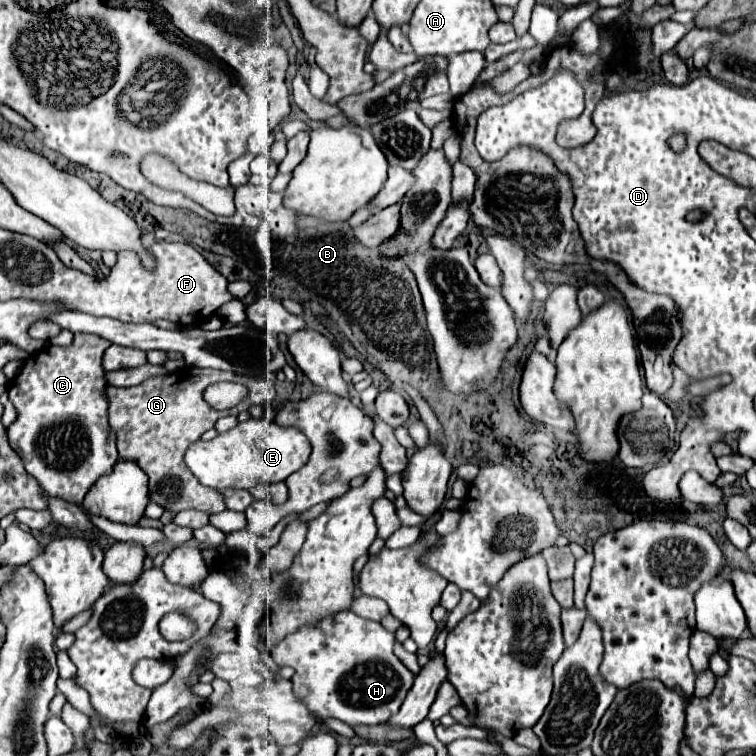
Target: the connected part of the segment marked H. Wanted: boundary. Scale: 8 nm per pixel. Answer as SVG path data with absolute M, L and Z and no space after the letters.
M346 609L336 613L334 617L326 617L326 621L318 621L318 625L306 625L306 629L298 629L298 633L290 633L272 647L274 661L282 665L294 667L292 689L294 695L320 719L336 717L348 725L358 723L382 723L388 721L394 713L398 713L408 689L412 687L414 673L410 673L404 663L394 655L394 633L386 631L378 621L364 619L354 611Z

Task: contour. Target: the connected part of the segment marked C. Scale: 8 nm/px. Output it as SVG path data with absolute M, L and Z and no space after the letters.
M76 333L68 347L48 345L46 349L30 355L18 375L12 379L8 395L16 407L16 421L8 427L12 449L22 457L24 467L34 475L50 497L66 499L68 503L82 503L88 489L104 475L110 475L116 461L116 437L108 425L108 399L106 399L106 371L102 367L104 351L112 343L104 337Z

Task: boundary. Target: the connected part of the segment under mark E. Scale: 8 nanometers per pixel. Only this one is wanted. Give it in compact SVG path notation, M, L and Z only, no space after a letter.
M266 417L248 419L212 441L196 441L186 453L186 465L198 481L212 489L250 489L258 483L278 483L298 471L310 457L310 441L300 429L284 429Z

